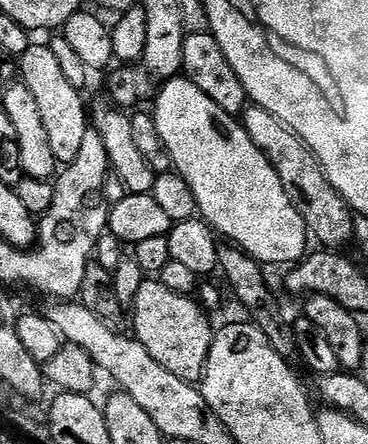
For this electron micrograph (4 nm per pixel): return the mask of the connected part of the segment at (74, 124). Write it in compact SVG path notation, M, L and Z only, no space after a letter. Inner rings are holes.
M48 45L29 46L18 56L18 75L22 86L34 93L34 102L38 104L38 113L42 113L42 125L46 125L46 138L54 152L57 164L67 165L78 157L82 140L90 134L90 113L84 109L85 96L62 74L58 61ZM24 78L24 79L23 79Z

